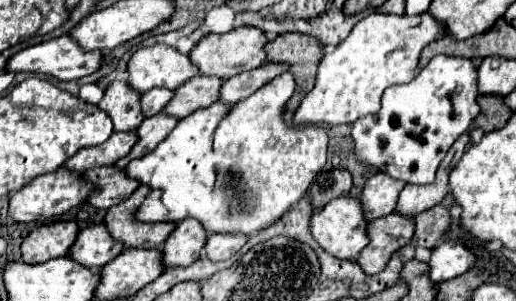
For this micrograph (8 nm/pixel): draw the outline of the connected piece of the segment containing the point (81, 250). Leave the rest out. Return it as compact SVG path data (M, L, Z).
M100 223L80 231L76 243L72 245L70 257L92 271L100 271L108 261L120 255L122 249L124 249L124 243L112 239L106 225Z

